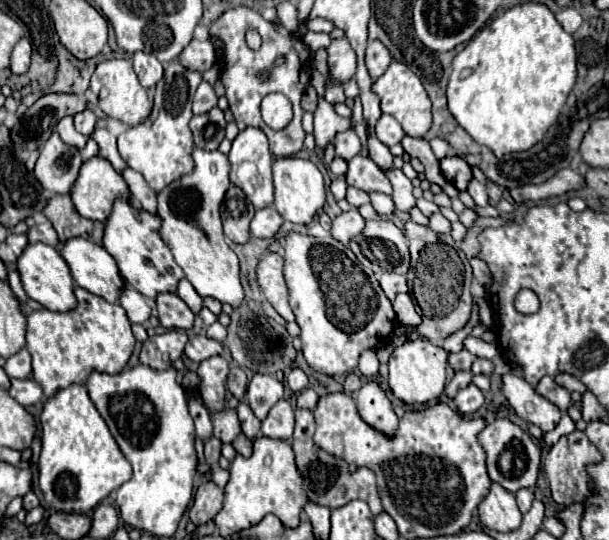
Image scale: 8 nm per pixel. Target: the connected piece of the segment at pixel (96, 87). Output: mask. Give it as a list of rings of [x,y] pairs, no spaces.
[[[110,59],[110,61],[102,61],[94,75],[92,75],[92,81],[90,81],[90,89],[94,93],[98,93],[100,97],[100,109],[110,117],[110,119],[116,119],[116,121],[122,121],[126,125],[138,125],[142,123],[150,111],[152,111],[152,105],[148,101],[148,93],[146,89],[140,85],[132,65],[130,65],[130,59]]]

